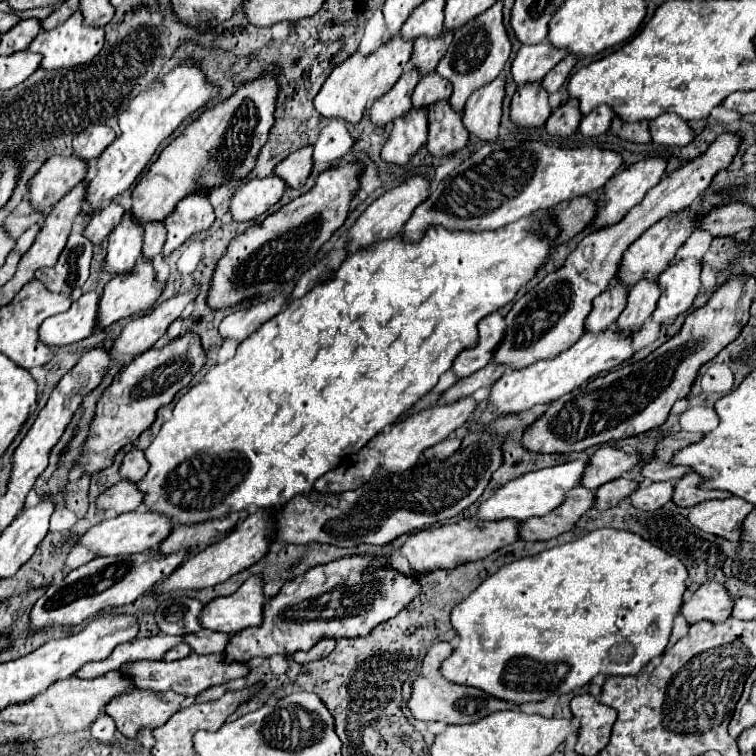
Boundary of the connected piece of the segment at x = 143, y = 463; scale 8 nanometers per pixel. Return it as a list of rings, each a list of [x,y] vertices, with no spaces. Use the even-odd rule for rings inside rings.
[[[131,449],[125,457],[123,457],[123,465],[121,465],[121,475],[125,479],[131,479],[133,483],[139,483],[149,471],[149,463],[143,455],[141,449]]]

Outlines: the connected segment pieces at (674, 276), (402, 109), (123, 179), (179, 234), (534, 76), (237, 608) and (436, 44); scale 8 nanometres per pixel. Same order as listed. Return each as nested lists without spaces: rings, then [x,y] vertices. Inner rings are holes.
[[[689,257],[673,261],[659,275],[661,297],[657,301],[657,309],[653,311],[653,321],[665,323],[693,305],[693,299],[701,289],[701,267],[701,259]]]
[[[407,69],[399,81],[387,91],[387,95],[379,97],[371,107],[371,121],[377,125],[387,125],[395,121],[399,115],[405,115],[411,107],[411,95],[419,81],[419,71]]]
[[[187,61],[185,65],[175,67],[163,79],[163,85],[155,83],[149,91],[137,95],[129,103],[129,107],[119,115],[121,135],[97,159],[97,175],[87,181],[87,195],[85,205],[81,209],[81,217],[93,215],[103,205],[111,203],[117,195],[127,191],[135,183],[135,179],[143,173],[161,141],[165,141],[185,117],[203,107],[209,97],[217,95],[217,91],[219,89],[215,85],[209,85],[205,81],[201,67],[193,61]]]
[[[193,191],[185,199],[181,199],[175,211],[165,219],[167,241],[163,247],[163,255],[169,255],[177,247],[181,247],[191,235],[209,229],[213,221],[215,221],[215,213],[209,203],[207,191]]]
[[[547,39],[537,45],[521,45],[511,65],[511,73],[517,85],[543,79],[569,51],[553,47]]]
[[[249,577],[233,595],[203,605],[199,621],[211,631],[239,633],[263,621],[263,603],[265,595],[259,589],[259,577]]]
[[[441,31],[439,37],[429,39],[429,37],[419,37],[415,39],[415,49],[409,67],[417,67],[423,75],[431,73],[433,67],[437,67],[439,59],[443,57],[443,51],[447,51],[455,31]]]

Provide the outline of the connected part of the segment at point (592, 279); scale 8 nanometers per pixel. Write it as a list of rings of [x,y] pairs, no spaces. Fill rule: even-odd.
[[[721,133],[703,155],[685,163],[681,169],[669,173],[659,185],[649,189],[645,199],[637,207],[633,207],[629,215],[625,215],[619,223],[587,235],[567,257],[561,269],[549,273],[535,289],[527,291],[521,299],[515,301],[513,309],[505,317],[507,331],[503,343],[495,351],[495,361],[519,369],[539,359],[555,357],[557,353],[571,347],[585,333],[585,319],[593,309],[593,299],[603,293],[615,279],[627,247],[659,219],[691,207],[709,189],[713,177],[731,165],[741,143],[741,135]],[[589,245],[593,247],[593,255],[585,257],[585,249]]]

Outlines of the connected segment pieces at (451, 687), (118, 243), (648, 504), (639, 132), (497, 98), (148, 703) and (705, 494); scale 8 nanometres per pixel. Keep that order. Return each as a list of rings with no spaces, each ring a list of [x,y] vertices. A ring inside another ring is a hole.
[[[435,643],[429,647],[427,655],[423,657],[423,665],[419,669],[419,677],[413,681],[411,689],[411,699],[407,701],[409,711],[413,713],[415,719],[419,721],[443,721],[447,725],[451,723],[475,723],[495,711],[505,711],[505,709],[515,709],[513,703],[501,703],[499,699],[487,697],[483,691],[465,687],[465,685],[455,685],[439,675],[439,663],[447,659],[447,655],[453,651],[449,643]]]
[[[125,211],[121,223],[109,233],[107,241],[107,259],[105,269],[111,275],[127,273],[135,267],[135,261],[141,257],[143,247],[143,225],[135,221],[133,211]]]
[[[665,481],[665,483],[651,483],[645,489],[639,487],[637,491],[633,491],[629,495],[629,501],[635,509],[641,511],[653,511],[663,507],[669,499],[671,499],[671,491],[673,491],[673,483]]]
[[[615,117],[613,123],[611,123],[611,131],[623,139],[629,139],[629,141],[637,141],[637,143],[647,143],[651,141],[651,135],[649,135],[649,123],[647,121],[635,121],[635,123],[629,123],[629,121],[623,121],[621,117]]]
[[[497,77],[491,83],[479,87],[467,99],[463,123],[469,133],[475,133],[481,141],[495,141],[505,97],[505,79]]]
[[[129,691],[113,697],[105,705],[105,713],[115,721],[117,729],[125,735],[135,739],[141,727],[159,727],[163,725],[173,713],[179,711],[179,705],[185,697],[173,691],[157,693],[157,691]]]
[[[687,473],[683,475],[677,483],[675,483],[675,491],[673,491],[673,503],[677,507],[695,507],[701,501],[711,501],[711,499],[723,499],[727,497],[727,491],[699,491],[699,487],[695,487],[699,479],[695,479],[695,475]]]

